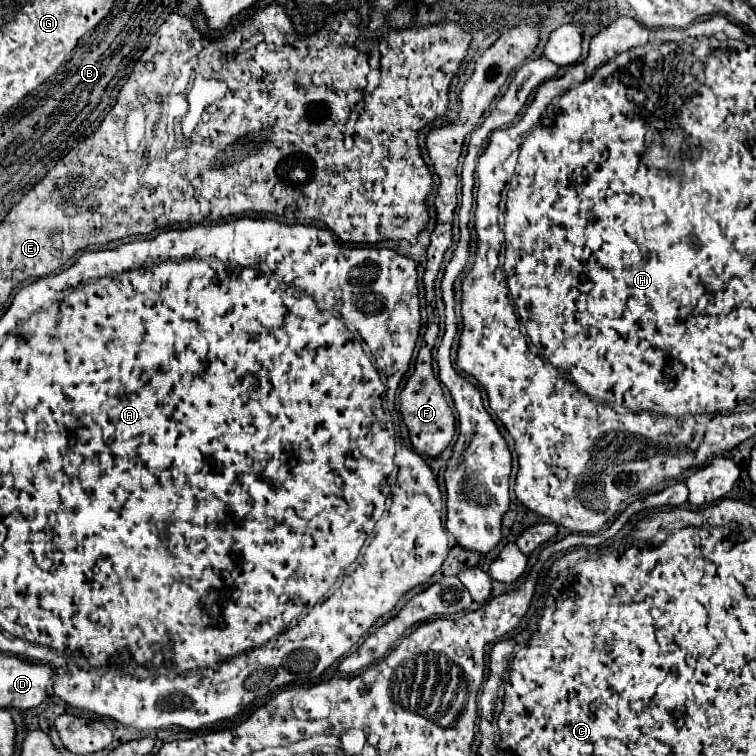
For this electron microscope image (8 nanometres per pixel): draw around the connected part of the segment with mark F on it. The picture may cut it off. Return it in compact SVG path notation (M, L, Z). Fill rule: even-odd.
M426 329L422 347L416 357L416 369L400 393L400 413L402 413L402 419L408 427L408 431L410 431L412 447L420 455L428 455L428 457L440 455L448 447L448 443L452 441L452 437L456 433L454 413L450 411L444 391L442 391L442 387L434 375L434 369L432 369L432 347L434 347L436 337L438 337L438 329Z

